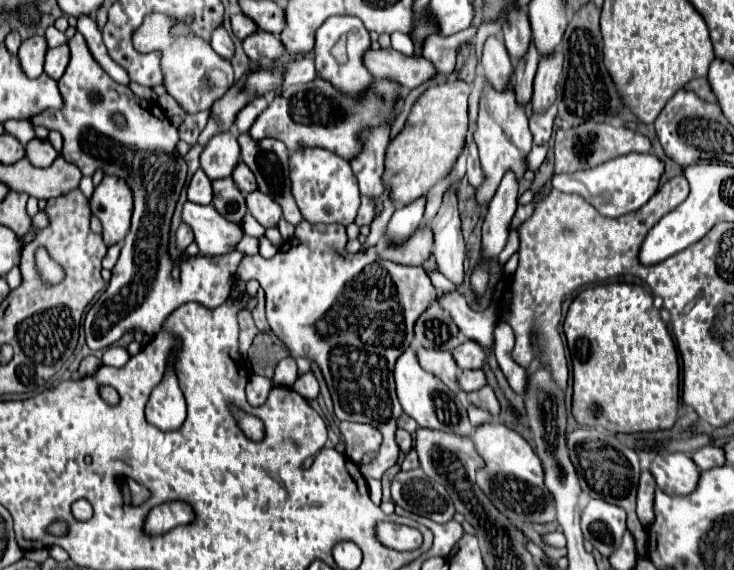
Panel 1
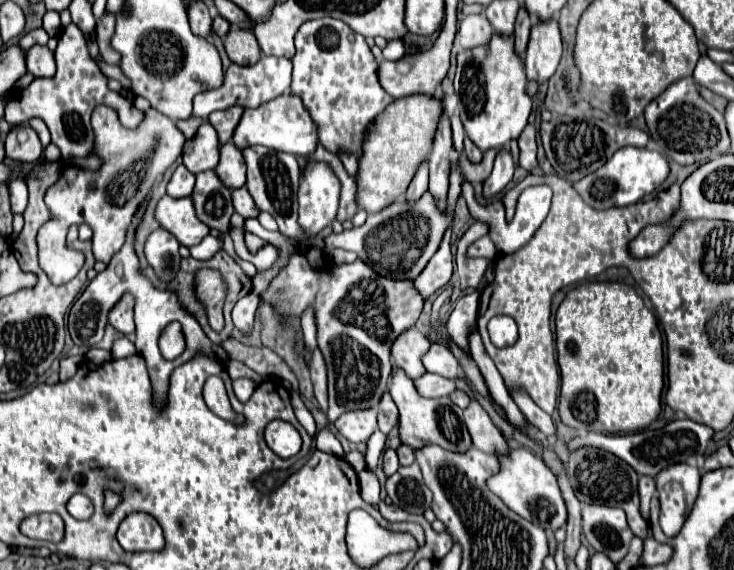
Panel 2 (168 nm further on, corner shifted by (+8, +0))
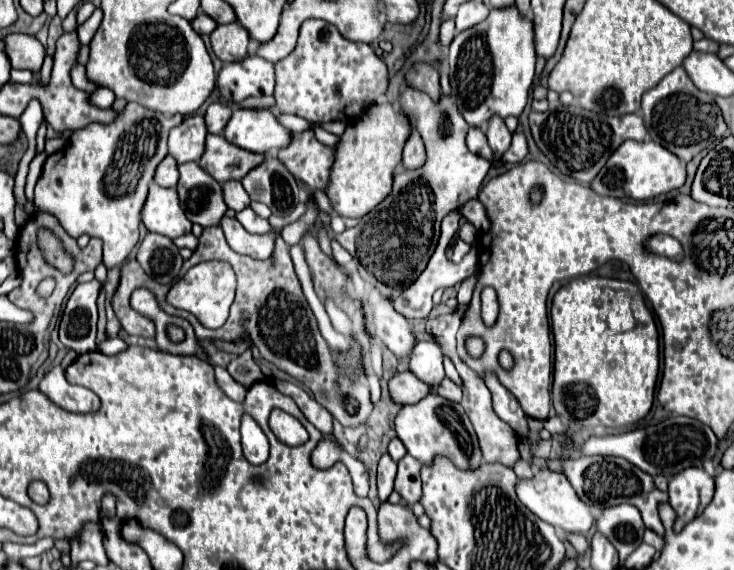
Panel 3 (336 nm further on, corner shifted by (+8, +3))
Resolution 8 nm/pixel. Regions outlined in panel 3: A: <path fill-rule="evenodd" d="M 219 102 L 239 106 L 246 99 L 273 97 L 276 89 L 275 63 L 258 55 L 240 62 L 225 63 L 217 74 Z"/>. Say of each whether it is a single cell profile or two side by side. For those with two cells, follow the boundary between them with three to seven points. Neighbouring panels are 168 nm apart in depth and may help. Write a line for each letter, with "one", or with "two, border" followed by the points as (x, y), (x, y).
A: one

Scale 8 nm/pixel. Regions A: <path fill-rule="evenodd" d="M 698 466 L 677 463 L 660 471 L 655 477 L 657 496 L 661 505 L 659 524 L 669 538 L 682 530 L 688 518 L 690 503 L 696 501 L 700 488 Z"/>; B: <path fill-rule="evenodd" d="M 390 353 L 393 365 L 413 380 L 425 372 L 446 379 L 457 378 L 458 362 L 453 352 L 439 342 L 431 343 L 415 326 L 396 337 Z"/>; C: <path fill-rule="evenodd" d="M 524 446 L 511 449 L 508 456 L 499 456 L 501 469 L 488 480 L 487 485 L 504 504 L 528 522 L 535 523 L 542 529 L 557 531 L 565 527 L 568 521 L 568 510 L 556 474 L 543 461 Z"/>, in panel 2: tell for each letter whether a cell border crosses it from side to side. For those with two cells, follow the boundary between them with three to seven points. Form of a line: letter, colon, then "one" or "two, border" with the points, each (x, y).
A: one
B: two, border (431, 343), (420, 356), (420, 361), (425, 371)
C: one

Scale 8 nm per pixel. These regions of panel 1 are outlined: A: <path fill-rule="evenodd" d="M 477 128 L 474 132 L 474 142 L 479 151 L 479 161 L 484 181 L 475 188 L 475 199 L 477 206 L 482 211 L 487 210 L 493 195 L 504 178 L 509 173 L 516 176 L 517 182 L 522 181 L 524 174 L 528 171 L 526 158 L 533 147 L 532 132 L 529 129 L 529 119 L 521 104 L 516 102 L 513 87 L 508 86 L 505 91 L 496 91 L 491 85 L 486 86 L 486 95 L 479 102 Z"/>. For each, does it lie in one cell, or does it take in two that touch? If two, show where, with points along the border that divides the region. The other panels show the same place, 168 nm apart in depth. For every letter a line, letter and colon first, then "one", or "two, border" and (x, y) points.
A: one

